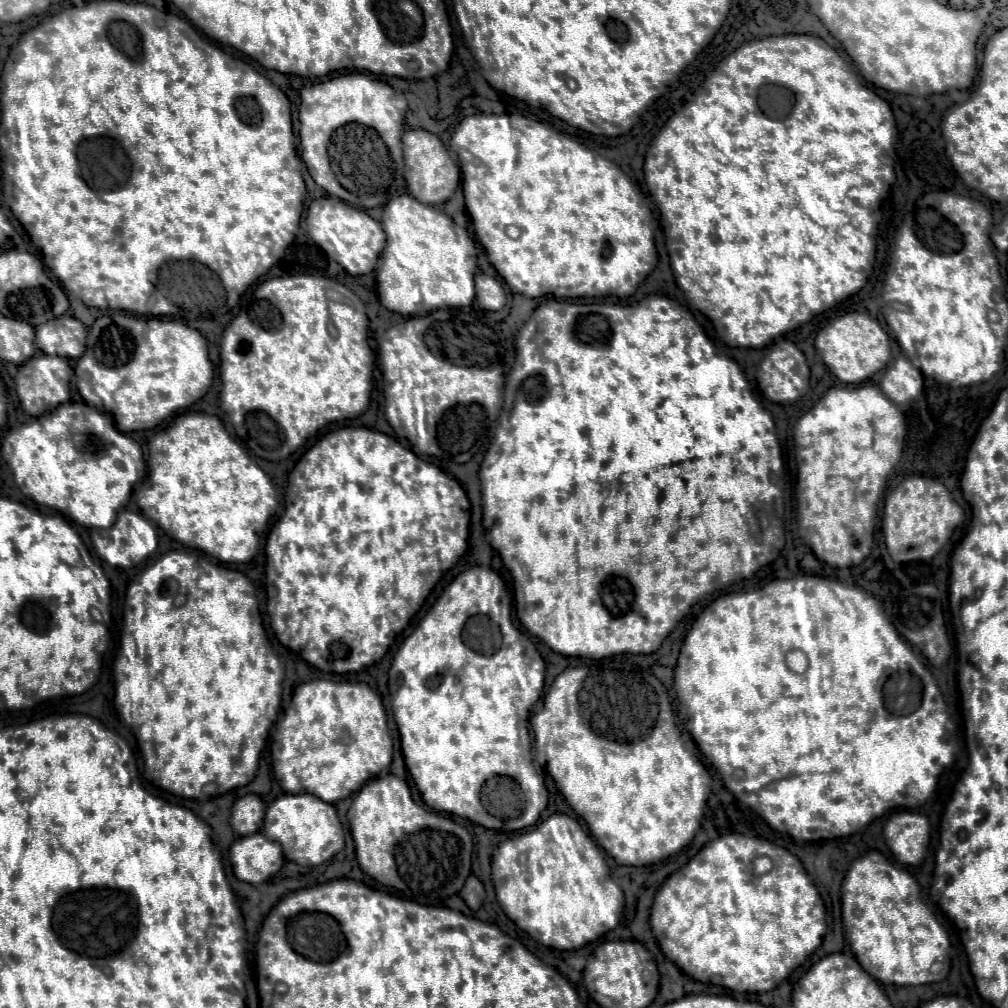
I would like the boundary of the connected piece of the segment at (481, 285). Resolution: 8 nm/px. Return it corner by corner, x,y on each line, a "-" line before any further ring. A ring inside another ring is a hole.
478,273
474,277
476,281
476,299
478,299
478,305
486,311
498,311
504,307
506,303
506,293
500,285
498,279
490,277
490,275
484,275
484,273

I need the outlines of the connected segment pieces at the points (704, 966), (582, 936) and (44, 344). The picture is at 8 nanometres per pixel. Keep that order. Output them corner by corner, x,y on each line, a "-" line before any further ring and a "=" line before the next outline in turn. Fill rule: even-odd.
739,833
721,835
710,841
682,869
664,881
654,897
650,927
664,955
684,973
698,981
708,981
716,975
722,979
724,987
740,993
764,993
774,989
806,961
822,943
826,931
824,903
800,859
766,839
-
760,855
768,855
774,867
758,877
752,875
750,861
=
554,813
540,825
502,841
492,857
492,881
504,913
534,941
572,951
612,931
622,915
624,893
610,881
602,851
566,813
=
72,315
50,319
36,327
36,347
46,355
78,359
86,349
86,327

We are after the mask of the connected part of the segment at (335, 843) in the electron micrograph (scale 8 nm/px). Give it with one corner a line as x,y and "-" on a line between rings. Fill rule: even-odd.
282,795
268,805
264,817
264,835
282,845
286,859
298,865
322,865
344,849
344,829
334,805
320,801
316,795

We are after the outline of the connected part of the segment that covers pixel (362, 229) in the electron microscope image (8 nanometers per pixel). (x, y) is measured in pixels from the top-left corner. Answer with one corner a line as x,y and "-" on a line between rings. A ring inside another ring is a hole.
322,197
312,201
308,207
306,225
308,225
308,235
312,237
312,241
320,249
324,249
330,259
340,263
350,275
370,273
386,243
382,225
378,221
374,221
368,213
340,201
338,197

